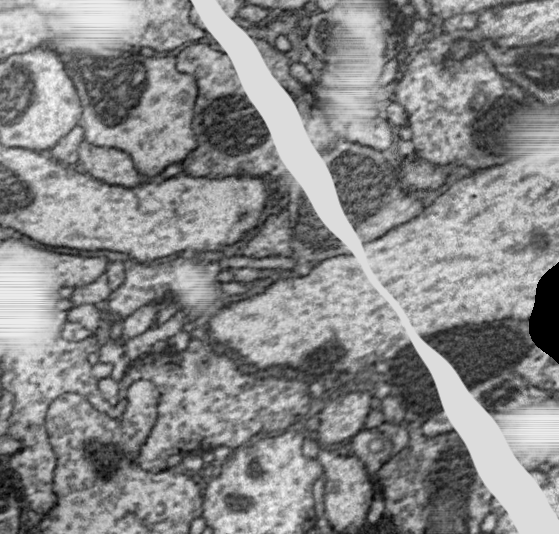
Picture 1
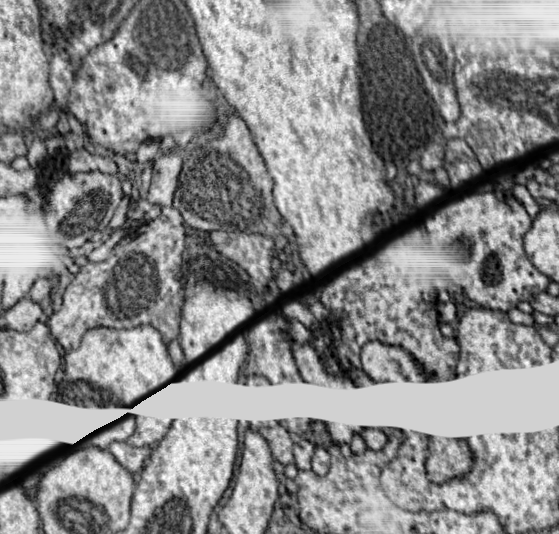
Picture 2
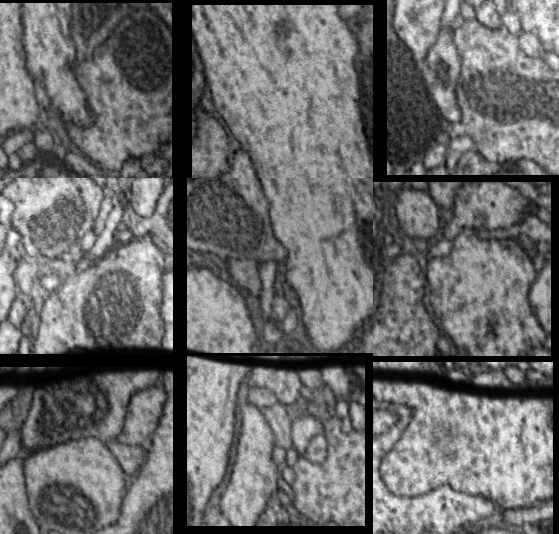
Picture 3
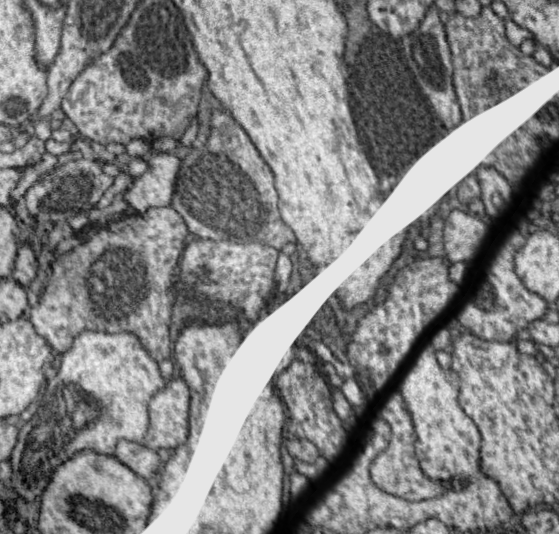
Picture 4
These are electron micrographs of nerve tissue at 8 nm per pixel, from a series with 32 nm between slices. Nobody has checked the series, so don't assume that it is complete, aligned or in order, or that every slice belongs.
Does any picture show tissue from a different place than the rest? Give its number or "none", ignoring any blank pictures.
none

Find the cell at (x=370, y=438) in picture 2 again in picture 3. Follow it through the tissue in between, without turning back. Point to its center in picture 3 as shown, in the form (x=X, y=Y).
(x=380, y=422)

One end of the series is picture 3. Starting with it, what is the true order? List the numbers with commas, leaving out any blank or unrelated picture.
3, 1, 2, 4

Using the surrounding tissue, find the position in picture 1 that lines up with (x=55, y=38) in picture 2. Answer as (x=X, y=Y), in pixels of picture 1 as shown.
(x=495, y=19)

